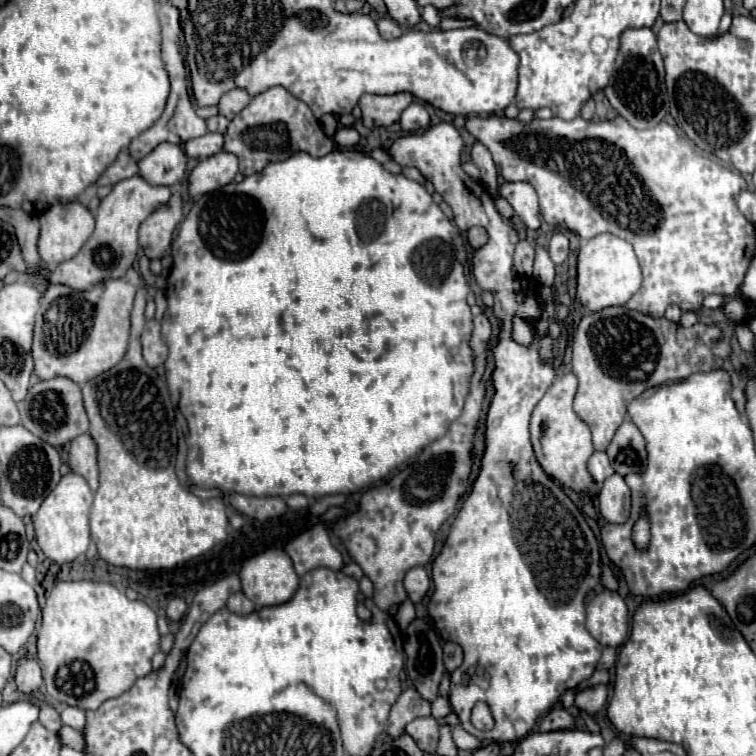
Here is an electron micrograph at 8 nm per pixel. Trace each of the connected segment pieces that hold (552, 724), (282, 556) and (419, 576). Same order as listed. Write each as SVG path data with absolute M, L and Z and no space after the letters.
M563 707L551 709L541 721L539 721L539 731L563 731L563 729L575 729L575 719L569 711Z
M267 549L243 565L241 583L255 607L269 607L287 603L299 587L299 577L285 551Z
M415 567L405 575L405 589L407 589L409 599L413 603L419 603L427 595L429 585L431 585L431 581L429 581L429 575L423 567Z

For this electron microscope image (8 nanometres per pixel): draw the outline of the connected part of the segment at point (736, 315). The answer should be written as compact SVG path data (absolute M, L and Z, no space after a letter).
M729 299L725 305L723 305L723 311L727 313L727 317L731 319L731 321L741 321L743 319L743 315L745 315L745 303L743 301L739 301L739 299Z

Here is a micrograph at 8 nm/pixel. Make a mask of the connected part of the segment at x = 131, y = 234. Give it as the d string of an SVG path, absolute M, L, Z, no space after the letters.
M133 175L133 179L123 179L121 183L115 183L111 193L105 199L101 199L101 205L95 213L97 225L93 235L85 241L85 245L73 259L57 265L51 271L49 283L61 283L73 287L75 291L85 291L91 289L95 283L101 283L105 279L119 279L121 275L125 275L125 271L133 265L137 257L139 223L143 223L157 207L167 205L171 195L173 195L171 187L151 185L141 175Z

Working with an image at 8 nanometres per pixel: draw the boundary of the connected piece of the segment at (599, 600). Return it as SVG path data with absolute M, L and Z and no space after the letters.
M601 591L587 605L587 631L603 647L619 647L629 633L629 611L617 591Z

